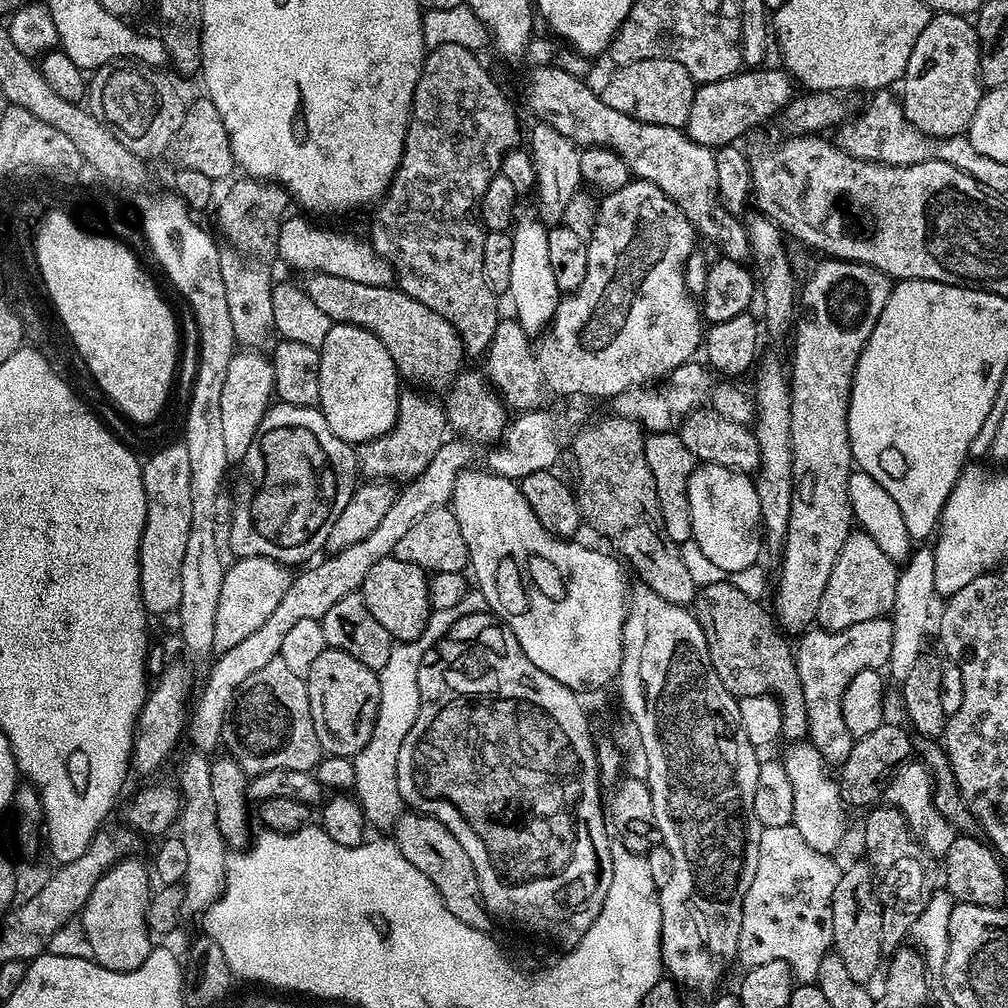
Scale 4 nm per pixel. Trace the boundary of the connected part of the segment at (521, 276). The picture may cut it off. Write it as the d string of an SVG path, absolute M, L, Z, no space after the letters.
M532 208L525 212L517 211L510 233L513 240L511 251L510 286L507 295L512 296L512 304L516 307L514 318L529 334L543 333L551 325L556 308L562 299L558 282L554 278L554 266L550 266L549 229L544 228L545 221Z

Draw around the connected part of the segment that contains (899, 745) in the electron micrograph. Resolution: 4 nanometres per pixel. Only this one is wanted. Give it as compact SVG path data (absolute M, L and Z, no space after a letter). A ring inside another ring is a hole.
M885 722L878 726L878 730L859 737L853 743L850 754L838 768L840 797L845 805L852 807L853 804L854 807L864 810L875 805L887 793L888 784L894 778L894 774L903 764L913 759L912 740L908 737L909 729L904 728Z

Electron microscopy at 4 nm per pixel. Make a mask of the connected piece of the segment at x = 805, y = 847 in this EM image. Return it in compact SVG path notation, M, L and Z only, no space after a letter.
M793 824L786 826L764 827L761 835L761 841L758 846L759 866L755 871L753 882L747 890L747 898L744 899L744 912L742 920L742 930L739 932L739 950L737 952L737 961L743 963L743 967L747 969L754 966L762 965L765 962L782 961L786 962L786 966L792 968L793 977L801 984L810 984L815 981L818 974L818 966L822 962L824 956L829 955L832 948L832 899L834 898L834 886L838 886L838 878L840 877L841 865L836 865L832 861L831 855L814 850L814 846L810 846L810 842L806 842L806 838L802 838L802 834L798 834L798 830Z

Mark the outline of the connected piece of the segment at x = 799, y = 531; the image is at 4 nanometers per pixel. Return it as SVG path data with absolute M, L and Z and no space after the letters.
M824 258L821 261L821 264L809 274L808 281L805 284L803 281L798 292L800 309L794 324L796 349L792 352L792 372L790 368L792 505L790 506L790 526L786 530L784 555L778 560L780 581L776 584L774 616L785 633L796 632L795 634L803 633L815 621L818 602L822 602L822 590L826 590L830 570L834 570L834 562L838 562L842 542L846 542L850 525L854 520L848 497L848 480L854 471L848 433L848 403L852 393L852 379L856 373L858 358L870 334L874 334L874 326L894 287L891 276L882 274L877 268L871 268L869 264L831 258Z

